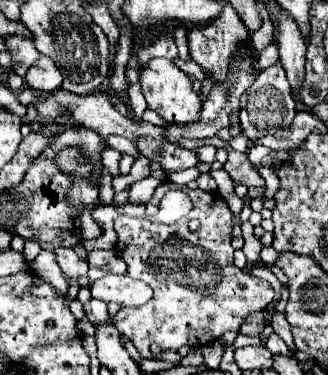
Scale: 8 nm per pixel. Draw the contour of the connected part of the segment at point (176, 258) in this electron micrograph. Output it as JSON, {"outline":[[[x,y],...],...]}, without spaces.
{"outline":[[[163,181],[151,201],[145,205],[145,215],[153,215],[159,211],[159,203],[163,199],[163,195],[171,189],[181,189],[183,193],[189,195],[189,199],[193,201],[193,209],[191,209],[191,219],[199,219],[201,227],[199,231],[189,231],[187,223],[189,217],[179,219],[175,225],[165,225],[165,223],[155,223],[149,217],[127,217],[127,215],[119,215],[115,219],[115,231],[119,235],[117,239],[117,251],[121,253],[121,257],[127,263],[127,275],[133,279],[141,279],[147,285],[151,285],[153,289],[153,297],[149,299],[147,305],[143,307],[121,307],[119,313],[115,317],[111,317],[113,325],[117,329],[121,329],[123,335],[127,335],[133,345],[137,347],[137,351],[141,353],[141,357],[149,357],[155,359],[155,355],[151,353],[151,345],[155,343],[159,349],[179,349],[183,345],[189,347],[201,347],[207,343],[213,343],[215,339],[219,339],[225,331],[237,331],[241,327],[241,323],[257,311],[263,311],[275,297],[273,287],[263,281],[257,279],[253,275],[243,273],[241,269],[237,269],[233,265],[233,247],[231,247],[231,211],[225,203],[223,197],[219,197],[217,193],[207,193],[201,189],[189,189],[189,187],[181,187],[175,183],[167,183]]]}

